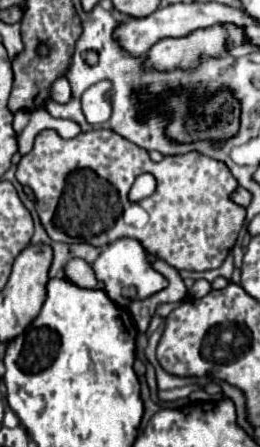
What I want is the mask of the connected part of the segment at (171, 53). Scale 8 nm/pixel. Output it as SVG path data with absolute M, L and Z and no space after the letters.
M226 25L198 29L180 39L162 39L148 51L146 63L156 69L190 69L200 55L220 55L228 45L228 37L234 45L240 45L240 41L244 41L244 31L234 25Z

